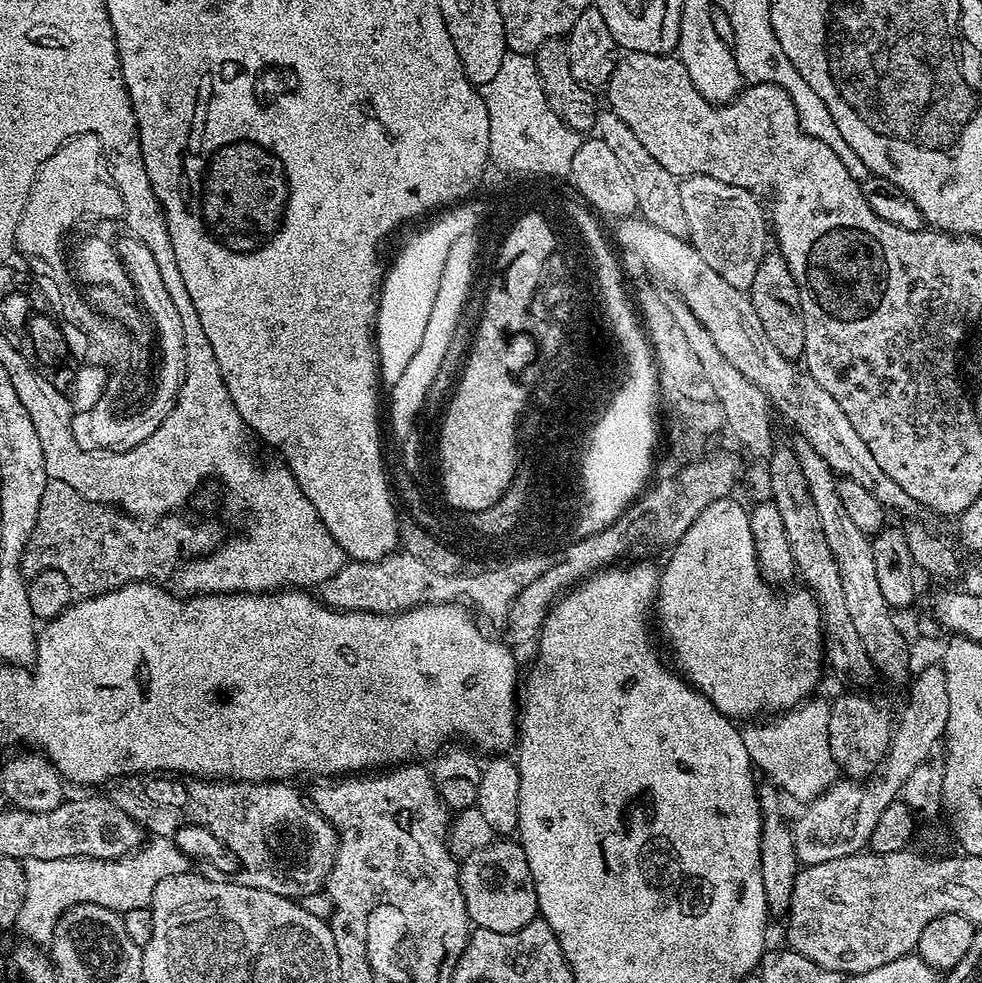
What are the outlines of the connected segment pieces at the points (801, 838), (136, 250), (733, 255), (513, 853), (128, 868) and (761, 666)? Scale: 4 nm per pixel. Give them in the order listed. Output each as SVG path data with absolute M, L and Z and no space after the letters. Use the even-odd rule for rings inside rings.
M939 663L924 668L916 676L912 686L912 701L904 708L900 720L895 721L892 730L892 744L884 759L878 776L884 780L869 779L867 782L851 778L837 779L820 796L810 801L807 808L792 824L792 841L795 842L796 859L801 865L818 865L834 858L854 856L868 848L874 826L884 817L886 806L897 803L896 791L908 784L910 774L929 759L932 747L941 743L948 731L950 714L950 690L948 678Z
M135 238L116 240L115 247L126 261L129 277L139 281L140 272L144 272L143 282L137 283L136 290L144 309L152 320L154 335L160 339L160 385L151 389L144 408L135 410L114 410L107 405L96 408L85 408L72 416L72 433L82 446L91 452L128 452L134 446L146 442L158 426L170 414L176 404L176 394L180 390L180 382L184 375L184 343L182 342L182 322L178 322L178 310L174 310L174 302L166 294L166 286L162 286L162 274L158 274L158 266L154 263L154 254L142 246L142 242Z
M705 176L683 177L680 189L688 222L687 239L701 254L703 261L731 286L751 289L754 274L758 274L762 258L770 248L770 224L766 219L765 205L763 208L756 201L759 200L757 193Z
M496 838L464 858L460 864L460 885L468 916L476 928L506 934L522 930L522 926L537 919L538 894L530 874L530 862L526 862L524 848L515 839Z
M152 836L143 846L128 856L117 860L92 860L90 857L58 858L57 861L30 858L23 861L26 874L26 902L22 902L22 910L18 914L16 923L19 931L24 931L29 941L37 946L44 946L51 941L56 930L56 924L63 918L65 912L69 912L79 904L97 904L106 906L110 910L121 914L130 910L138 910L151 905L154 888L162 878L177 876L189 871L190 860L184 856L173 839Z
M736 498L719 500L710 506L706 506L706 510L702 510L702 514L698 514L698 518L694 518L690 530L686 530L686 534L680 539L680 543L671 549L669 556L672 557L669 558L668 565L662 568L660 572L660 586L656 589L654 601L655 619L660 619L660 628L664 631L665 638L672 640L672 652L676 655L677 665L675 664L675 667L679 669L684 679L692 687L697 688L723 716L729 718L744 716L747 712L776 714L781 710L796 707L797 704L809 699L815 693L812 691L815 690L816 683L820 680L820 664L822 668L822 615L820 605L816 603L815 596L807 590L788 592L784 597L780 597L776 593L779 591L761 575L760 562L756 554L748 513L749 509L743 508L736 501Z

